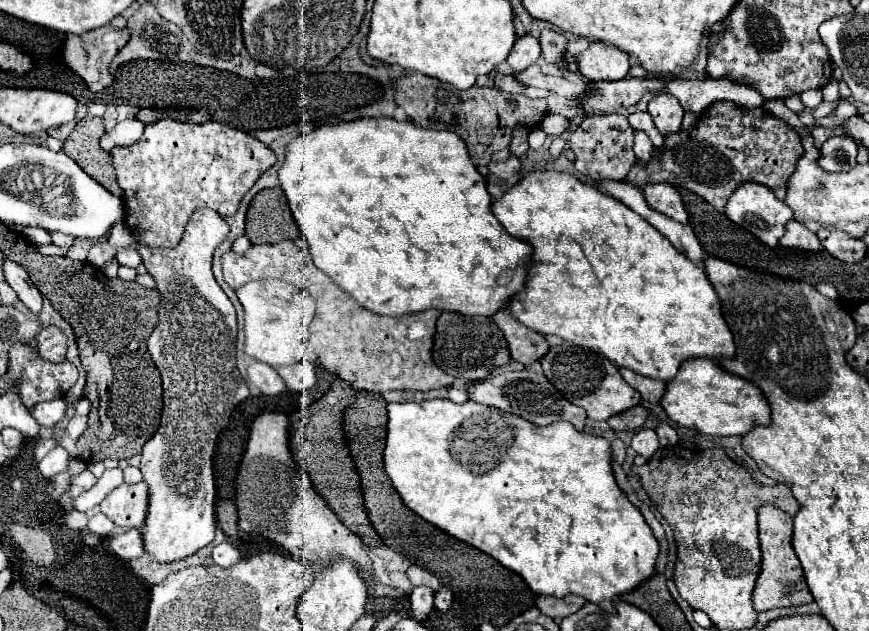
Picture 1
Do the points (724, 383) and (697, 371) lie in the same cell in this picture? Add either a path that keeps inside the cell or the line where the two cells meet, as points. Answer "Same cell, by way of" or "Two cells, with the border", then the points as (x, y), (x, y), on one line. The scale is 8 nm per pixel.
Same cell, by way of (717, 372)

